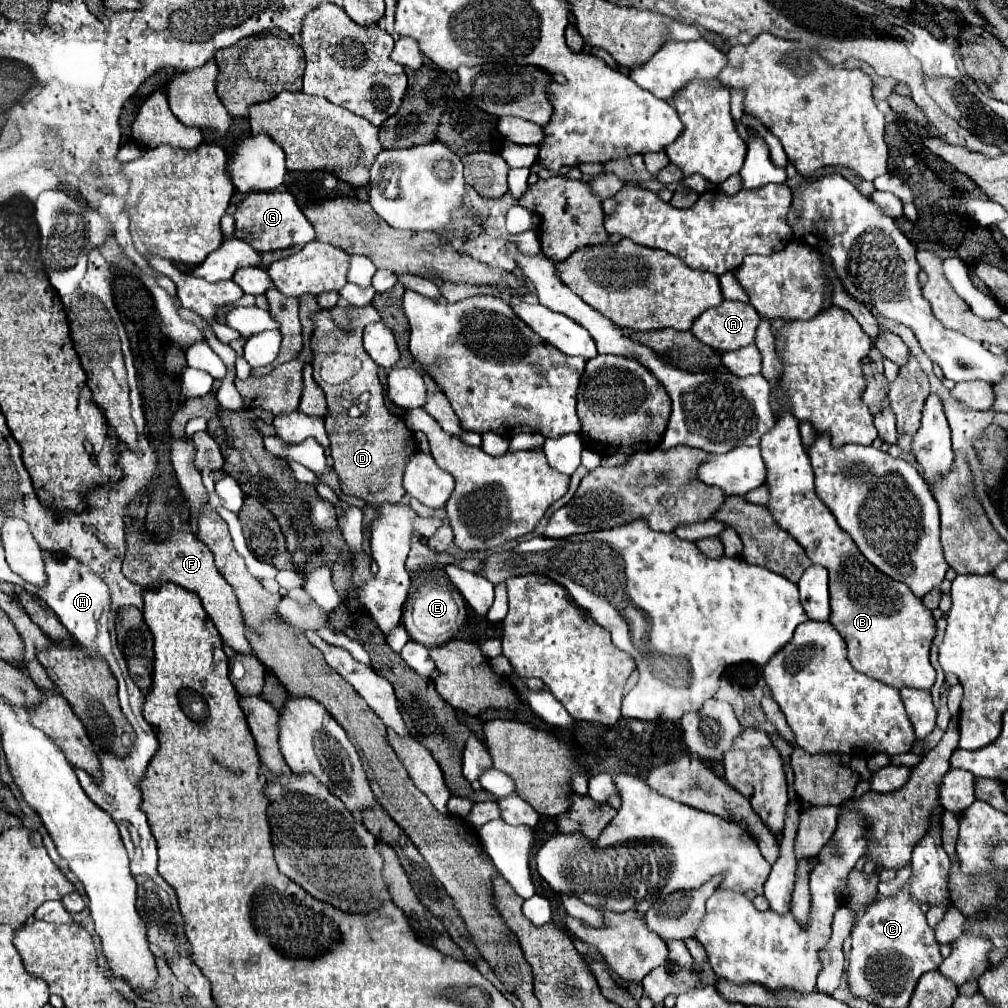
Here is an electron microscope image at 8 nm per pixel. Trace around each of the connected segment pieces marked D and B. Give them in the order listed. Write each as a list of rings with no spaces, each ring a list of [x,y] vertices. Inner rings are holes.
[[[349,306],[349,310],[353,318],[353,328],[349,332],[335,326],[329,310],[321,310],[315,314],[315,334],[311,338],[311,346],[315,346],[313,378],[323,388],[329,408],[325,428],[331,440],[333,472],[345,494],[359,496],[367,504],[385,500],[401,502],[405,494],[403,472],[409,462],[407,458],[417,452],[417,444],[405,422],[387,410],[383,386],[377,378],[377,364],[363,348],[363,328],[369,322],[381,320],[377,310],[373,306]]]
[[[785,412],[777,424],[761,438],[761,456],[767,466],[767,488],[769,488],[769,502],[765,504],[771,516],[775,518],[777,526],[787,530],[807,552],[813,564],[821,564],[829,572],[829,594],[831,594],[831,616],[829,622],[833,628],[843,636],[847,642],[847,658],[857,672],[863,672],[875,680],[881,680],[897,690],[901,688],[915,688],[915,690],[931,690],[935,682],[935,670],[929,662],[929,648],[935,636],[935,618],[931,610],[923,606],[923,602],[903,584],[887,578],[883,572],[875,570],[851,542],[849,534],[839,528],[827,506],[817,498],[813,486],[813,470],[809,456],[801,444],[799,436],[799,422]]]

